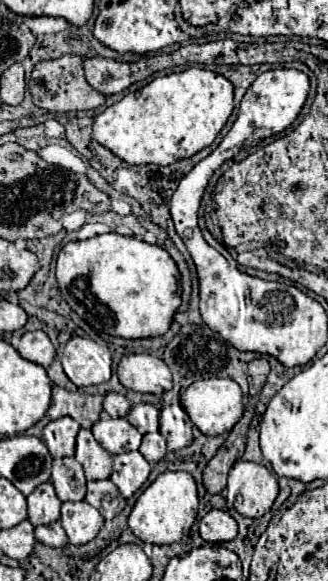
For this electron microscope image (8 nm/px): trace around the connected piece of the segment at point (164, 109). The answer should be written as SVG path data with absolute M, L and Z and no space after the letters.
M190 67L152 79L136 93L124 95L94 119L94 139L128 165L170 165L212 145L234 109L232 83L214 71Z

